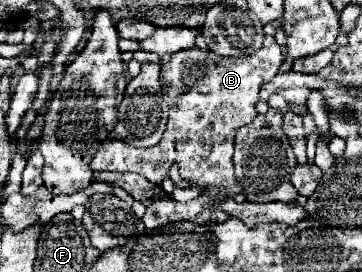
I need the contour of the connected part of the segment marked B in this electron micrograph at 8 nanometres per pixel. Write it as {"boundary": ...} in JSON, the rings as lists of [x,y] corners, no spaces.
{"boundary":[[[272,36],[265,37],[263,48],[255,54],[241,58],[225,58],[213,52],[205,54],[197,46],[173,54],[161,70],[161,78],[171,78],[171,84],[165,84],[165,90],[171,90],[171,120],[161,144],[153,148],[135,148],[113,138],[101,144],[89,168],[93,172],[135,172],[159,186],[175,164],[179,166],[179,174],[197,188],[213,184],[225,188],[233,196],[239,194],[243,188],[233,168],[235,132],[257,116],[255,104],[259,100],[259,88],[273,80],[283,61],[281,47]]]}

